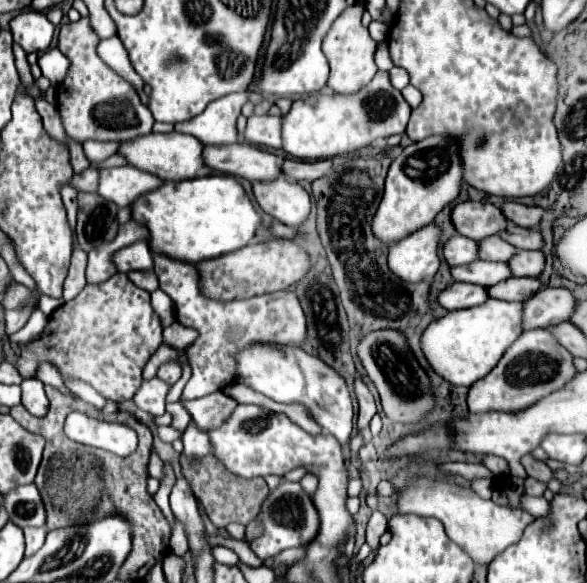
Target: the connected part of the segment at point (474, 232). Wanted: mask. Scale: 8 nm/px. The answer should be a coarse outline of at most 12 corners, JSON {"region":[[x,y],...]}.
{"region":[[490,202],[458,204],[458,234],[476,242],[510,224]]}

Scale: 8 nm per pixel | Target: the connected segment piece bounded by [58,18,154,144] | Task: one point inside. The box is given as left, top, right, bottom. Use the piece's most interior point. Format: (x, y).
(95, 103)

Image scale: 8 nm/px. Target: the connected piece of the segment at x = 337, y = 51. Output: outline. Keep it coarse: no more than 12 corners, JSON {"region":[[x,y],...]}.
{"region":[[362,4],[338,16],[322,40],[326,88],[362,90],[378,72]]}

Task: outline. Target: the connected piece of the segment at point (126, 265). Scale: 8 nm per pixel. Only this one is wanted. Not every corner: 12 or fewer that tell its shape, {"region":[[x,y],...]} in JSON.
{"region":[[148,244],[114,256],[118,272],[154,268]]}

